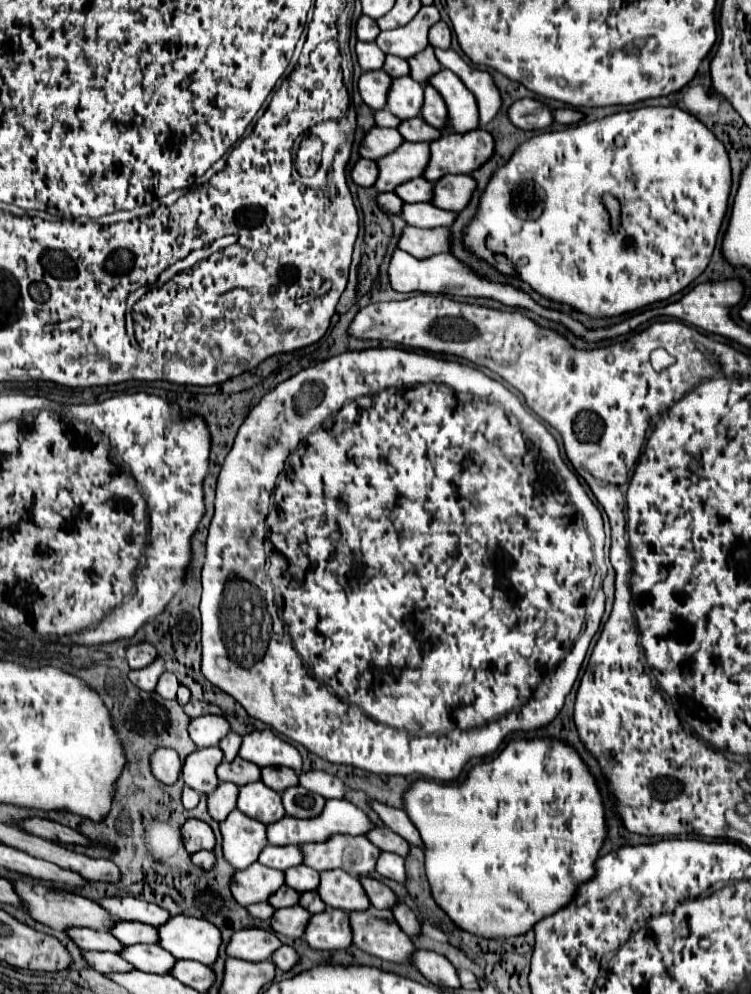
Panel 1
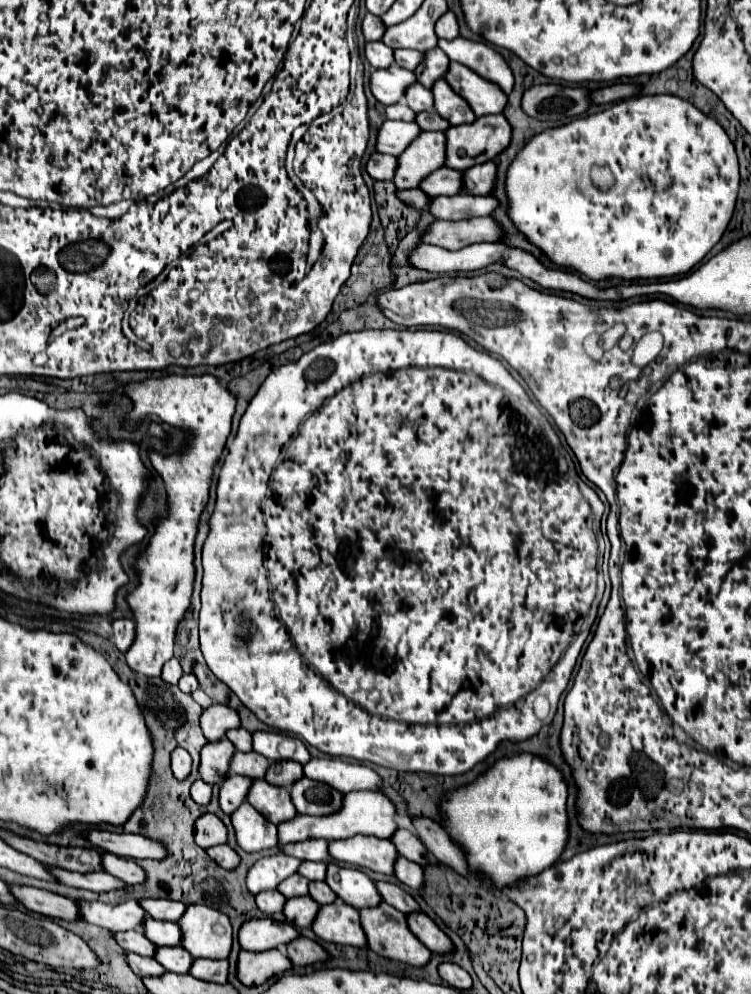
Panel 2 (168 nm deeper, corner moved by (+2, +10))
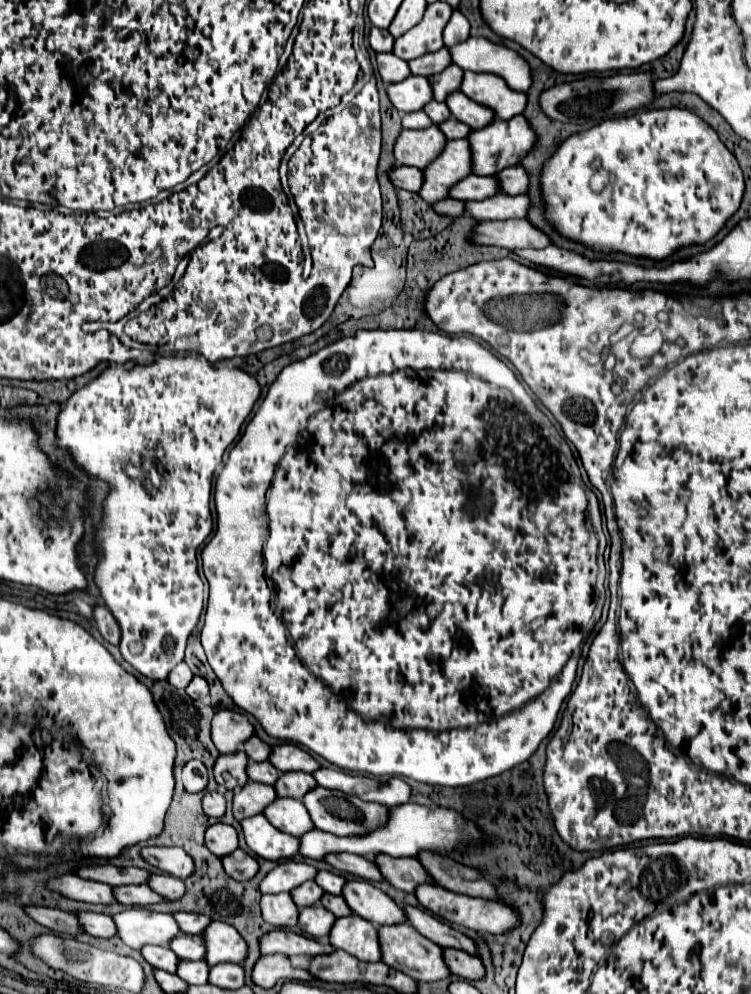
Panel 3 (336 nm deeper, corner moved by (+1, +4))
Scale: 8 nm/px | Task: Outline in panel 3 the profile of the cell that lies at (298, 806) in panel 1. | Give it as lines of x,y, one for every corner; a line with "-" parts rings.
316,787
302,799
316,829
334,833
338,837
364,837
366,833
372,833
372,829
380,829
386,825
386,817
390,817
390,807
380,803
366,803
360,797
346,795
342,791
330,791
324,787

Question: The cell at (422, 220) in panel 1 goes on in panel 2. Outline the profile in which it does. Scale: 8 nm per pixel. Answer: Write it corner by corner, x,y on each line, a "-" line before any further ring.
457,193
451,197
433,197
429,207
425,207
435,219
469,219
469,217
487,217
497,207
497,199
491,195
477,197

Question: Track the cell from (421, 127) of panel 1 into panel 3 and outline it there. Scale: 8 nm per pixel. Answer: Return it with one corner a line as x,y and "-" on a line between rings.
448,119
448,121
440,123
438,127
442,129
442,133
446,133
448,139
464,139
464,137
470,135
470,131
472,131
466,123
462,123
462,121
458,121
458,119

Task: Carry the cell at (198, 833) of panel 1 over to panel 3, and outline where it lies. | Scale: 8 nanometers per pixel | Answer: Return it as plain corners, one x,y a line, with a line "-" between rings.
214,823
206,831
206,845
218,857
226,857
238,849
238,833
226,823

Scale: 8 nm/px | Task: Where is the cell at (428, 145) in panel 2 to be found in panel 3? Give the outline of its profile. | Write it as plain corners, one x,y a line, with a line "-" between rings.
466,139
448,141
440,157
424,169
424,185
420,195
430,205
444,201
450,197
450,189
468,175
472,175
470,143

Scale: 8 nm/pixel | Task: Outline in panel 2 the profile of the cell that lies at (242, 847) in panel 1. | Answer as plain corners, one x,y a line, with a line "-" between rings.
247,801
231,813
231,823
235,829
237,845
243,851
255,853
261,849
277,847
277,827
259,815
259,811
255,811

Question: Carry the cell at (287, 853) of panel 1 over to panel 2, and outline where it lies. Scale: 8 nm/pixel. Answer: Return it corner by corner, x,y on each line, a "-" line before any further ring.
309,839
305,843
289,843
285,847
281,847
281,853
293,855
301,861
327,861
329,853
327,853
327,843
325,839

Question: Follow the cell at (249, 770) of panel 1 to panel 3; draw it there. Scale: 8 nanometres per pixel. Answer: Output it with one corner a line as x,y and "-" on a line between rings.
270,761
264,763
250,763
248,765
248,777
250,781
260,781
266,785
274,785
278,779
278,769
274,769
274,765

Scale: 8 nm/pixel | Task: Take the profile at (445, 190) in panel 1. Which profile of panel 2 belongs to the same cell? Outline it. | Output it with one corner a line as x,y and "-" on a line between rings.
487,161
483,165
475,165
467,171
463,171
465,179
465,187
463,187
463,193
469,193
469,195
489,195
493,185
495,185
495,163
493,161

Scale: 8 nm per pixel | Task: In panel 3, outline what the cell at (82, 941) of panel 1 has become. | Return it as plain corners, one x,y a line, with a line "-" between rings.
156,945
142,947
142,957
156,969
164,969
168,973
176,973
178,963
180,963
176,953
172,953
168,947
156,947

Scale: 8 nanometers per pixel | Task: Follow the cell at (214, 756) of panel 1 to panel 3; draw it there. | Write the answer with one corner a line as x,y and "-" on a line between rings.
236,751
234,755
220,755
214,765
214,777
218,785
226,789
236,789
238,785
244,787
248,783
246,765
248,757
244,751

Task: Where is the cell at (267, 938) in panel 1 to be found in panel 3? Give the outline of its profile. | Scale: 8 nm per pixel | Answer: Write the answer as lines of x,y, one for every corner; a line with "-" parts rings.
276,929
272,933
266,933
260,939
260,953
270,955
270,953
282,953
282,955
328,955
332,953
334,947
328,941
318,941
318,939
308,939
304,935
292,933
292,931
282,931

